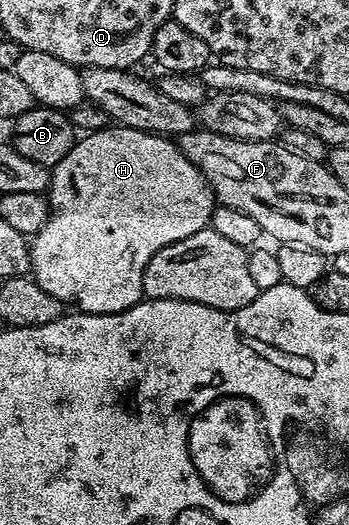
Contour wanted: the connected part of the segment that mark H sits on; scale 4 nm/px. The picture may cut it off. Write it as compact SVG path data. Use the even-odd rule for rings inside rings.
M108 125L101 131L92 131L76 138L75 143L65 153L63 160L57 166L50 168L51 185L47 188L45 194L47 202L51 205L51 212L41 225L41 229L36 235L30 236L29 246L31 248L31 270L35 283L45 289L45 293L53 293L64 305L73 306L80 312L89 315L112 315L118 311L128 311L135 303L144 298L143 293L143 274L145 265L165 245L173 241L181 241L193 233L200 231L202 227L208 226L211 221L213 209L217 206L215 194L211 191L211 186L207 184L207 178L199 171L198 165L189 161L185 153L168 136L155 135L151 131L138 131L132 127L121 127L118 125Z

